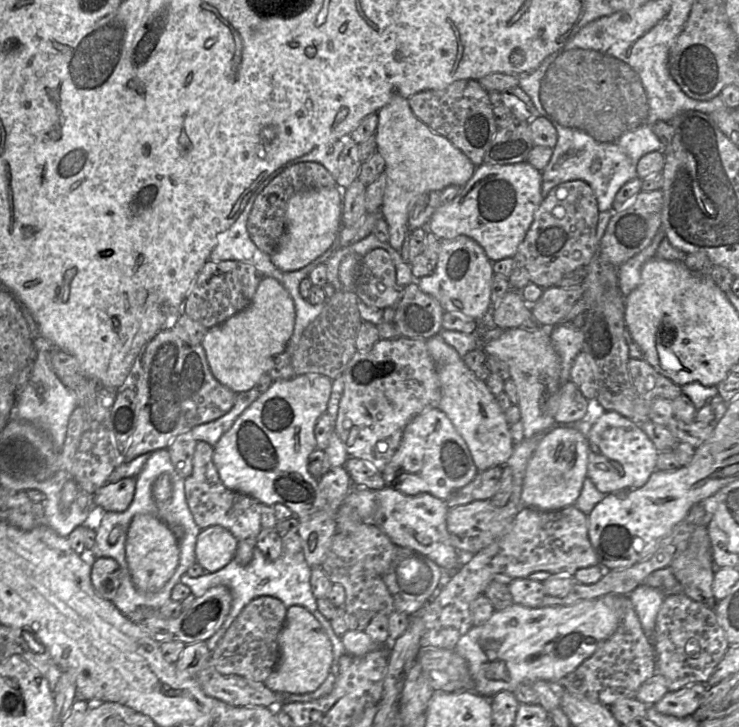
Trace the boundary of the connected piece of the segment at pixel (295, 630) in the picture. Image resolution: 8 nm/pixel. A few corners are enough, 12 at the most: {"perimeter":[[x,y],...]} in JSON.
{"perimeter":[[305,607],[287,608],[278,666],[265,681],[279,694],[314,692],[332,644]]}

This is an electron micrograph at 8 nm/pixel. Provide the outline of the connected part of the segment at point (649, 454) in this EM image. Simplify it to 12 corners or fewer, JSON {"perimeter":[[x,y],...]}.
{"perimeter":[[605,411],[586,439],[603,494],[640,488],[659,452],[638,423]]}

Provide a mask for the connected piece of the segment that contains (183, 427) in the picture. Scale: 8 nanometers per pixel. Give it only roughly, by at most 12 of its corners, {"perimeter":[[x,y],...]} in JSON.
{"perimeter":[[150,340],[122,389],[138,421],[125,461],[220,418],[237,393],[202,344]]}

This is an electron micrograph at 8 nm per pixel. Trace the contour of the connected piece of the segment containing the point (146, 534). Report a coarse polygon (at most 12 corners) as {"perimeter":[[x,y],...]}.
{"perimeter":[[151,514],[127,530],[125,557],[138,591],[174,574],[179,541]]}

